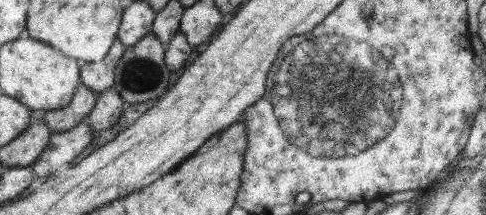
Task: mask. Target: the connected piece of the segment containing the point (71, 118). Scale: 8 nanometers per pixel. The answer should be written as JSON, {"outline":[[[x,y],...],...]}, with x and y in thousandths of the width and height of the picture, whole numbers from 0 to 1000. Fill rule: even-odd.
{"outline":[[[167,386],[152,465],[126,507],[97,512],[93,558],[111,614],[134,614],[146,605],[158,577],[179,567],[185,535],[193,521],[195,493],[206,456],[204,433],[195,428],[187,400]]]}

